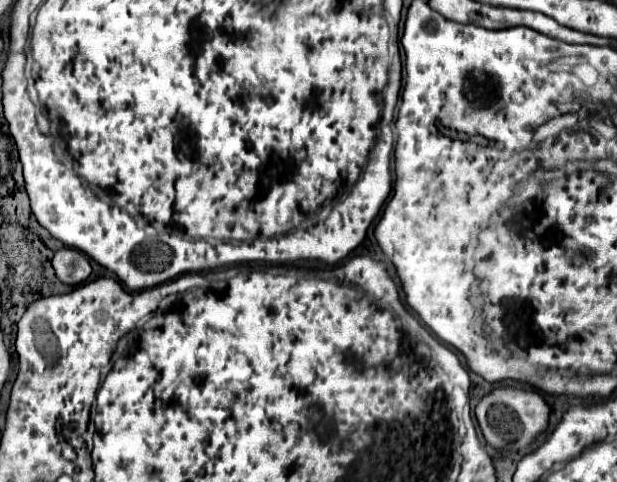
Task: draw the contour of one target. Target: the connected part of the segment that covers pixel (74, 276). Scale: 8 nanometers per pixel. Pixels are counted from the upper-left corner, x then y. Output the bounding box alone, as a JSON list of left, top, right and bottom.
[52,249,92,285]

